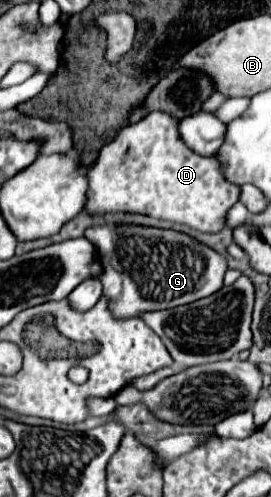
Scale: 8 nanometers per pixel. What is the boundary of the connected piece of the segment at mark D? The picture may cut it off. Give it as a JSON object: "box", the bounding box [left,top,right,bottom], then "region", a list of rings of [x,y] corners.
{"box":[84,111,240,233],"region":[[[160,111],[146,115],[136,125],[122,127],[116,137],[100,149],[100,155],[88,169],[86,179],[88,191],[84,211],[90,217],[102,217],[106,213],[140,213],[154,219],[182,223],[204,233],[216,233],[224,229],[224,215],[240,195],[240,187],[228,183],[222,177],[216,157],[200,157],[192,153],[178,137],[178,119]]]}

